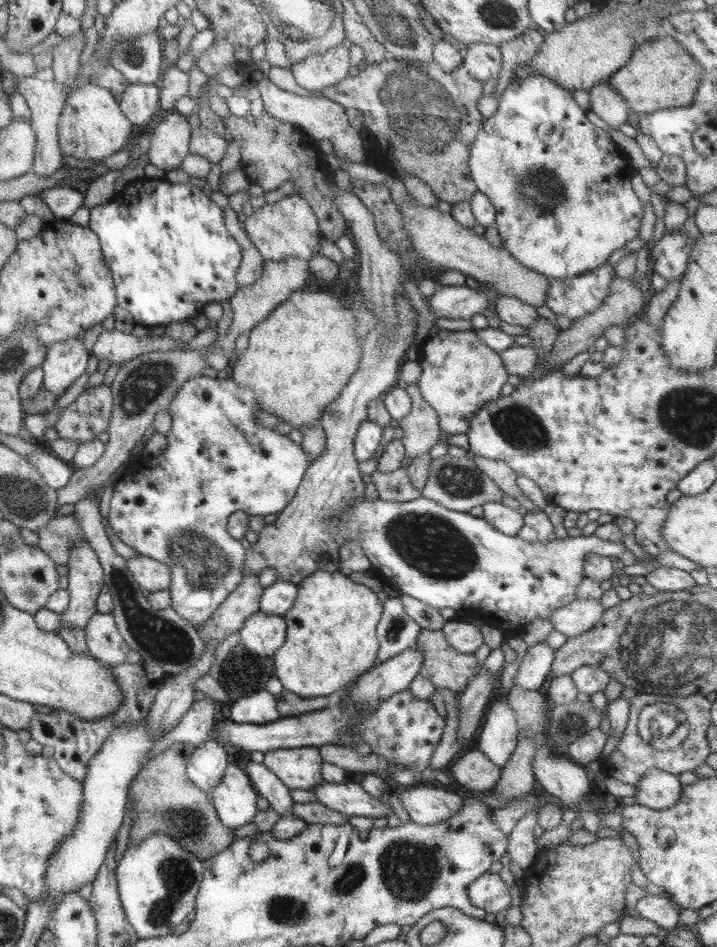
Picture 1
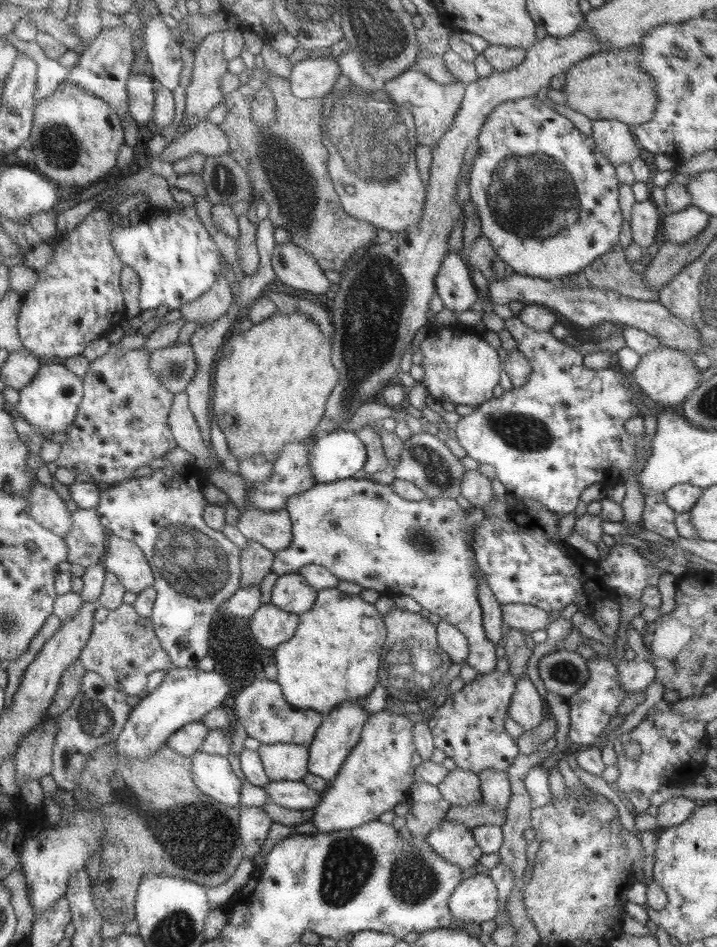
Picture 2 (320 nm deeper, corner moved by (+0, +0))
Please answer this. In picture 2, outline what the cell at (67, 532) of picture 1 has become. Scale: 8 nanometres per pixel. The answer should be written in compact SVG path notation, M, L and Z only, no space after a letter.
M78 508L71 512L73 527L65 536L69 547L67 561L84 568L98 564L107 549L108 530L99 521L95 508Z

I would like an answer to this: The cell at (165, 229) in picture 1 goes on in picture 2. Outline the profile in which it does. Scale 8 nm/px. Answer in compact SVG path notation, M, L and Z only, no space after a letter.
M180 204L179 208L174 210L151 205L151 210L141 217L137 225L115 226L114 230L110 231L110 238L113 239L113 245L121 261L138 273L140 278L139 304L142 311L152 310L158 306L167 306L170 311L179 309L183 304L200 298L216 282L222 270L222 255L198 219L195 206L183 207Z

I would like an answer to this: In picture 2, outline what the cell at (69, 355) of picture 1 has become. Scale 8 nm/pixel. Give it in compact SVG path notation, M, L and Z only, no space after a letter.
M42 364L24 389L20 389L20 400L16 406L18 416L37 426L41 432L67 432L77 418L82 398L84 398L84 379L73 374L63 364Z

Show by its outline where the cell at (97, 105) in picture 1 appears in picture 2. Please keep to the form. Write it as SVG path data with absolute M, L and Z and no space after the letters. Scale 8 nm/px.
M64 81L50 96L44 97L34 109L33 128L27 146L30 149L30 166L48 177L57 186L88 186L104 178L116 166L118 148L124 142L120 116L105 99L90 94L81 86Z

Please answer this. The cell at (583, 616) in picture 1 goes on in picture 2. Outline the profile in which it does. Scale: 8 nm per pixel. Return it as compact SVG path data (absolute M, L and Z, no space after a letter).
M501 604L503 624L514 630L544 630L548 628L549 618L554 616L536 606L526 604Z

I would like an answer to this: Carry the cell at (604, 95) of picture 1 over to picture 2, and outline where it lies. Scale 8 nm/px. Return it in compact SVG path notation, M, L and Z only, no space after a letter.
M594 120L591 137L614 166L631 163L640 155L638 141L630 133L629 126L618 120Z

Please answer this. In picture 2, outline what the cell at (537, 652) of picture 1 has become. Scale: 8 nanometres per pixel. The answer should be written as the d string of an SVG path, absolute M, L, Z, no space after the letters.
M494 671L480 674L462 690L448 694L444 704L436 709L427 722L433 743L453 758L457 768L478 774L483 770L507 770L510 763L519 755L514 738L506 731L504 720L515 689L516 678L511 673Z

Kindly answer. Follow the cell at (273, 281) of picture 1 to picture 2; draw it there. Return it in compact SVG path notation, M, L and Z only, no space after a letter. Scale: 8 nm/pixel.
M179 344L169 348L160 348L150 354L150 371L166 386L170 394L185 392L186 386L194 379L198 363L190 344Z

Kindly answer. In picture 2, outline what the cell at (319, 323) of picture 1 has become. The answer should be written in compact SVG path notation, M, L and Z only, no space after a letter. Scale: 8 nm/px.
M292 312L290 314L276 313L265 322L256 324L246 330L246 332L235 331L234 334L228 336L223 344L220 355L218 356L218 364L214 368L214 382L212 381L212 399L211 399L211 414L216 419L220 430L224 432L227 440L227 445L230 452L236 457L237 461L246 459L246 456L254 456L255 454L261 454L264 459L270 463L274 463L284 447L291 442L302 442L308 438L311 438L318 426L318 422L325 416L325 405L328 398L339 381L339 372L332 365L331 362L331 346L330 339L326 338L320 330L320 326L314 322L314 320L303 312Z

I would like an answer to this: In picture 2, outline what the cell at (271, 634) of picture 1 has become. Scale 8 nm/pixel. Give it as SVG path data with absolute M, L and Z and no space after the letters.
M272 604L260 606L251 619L250 628L255 641L270 649L290 640L299 623L298 615L279 610Z

